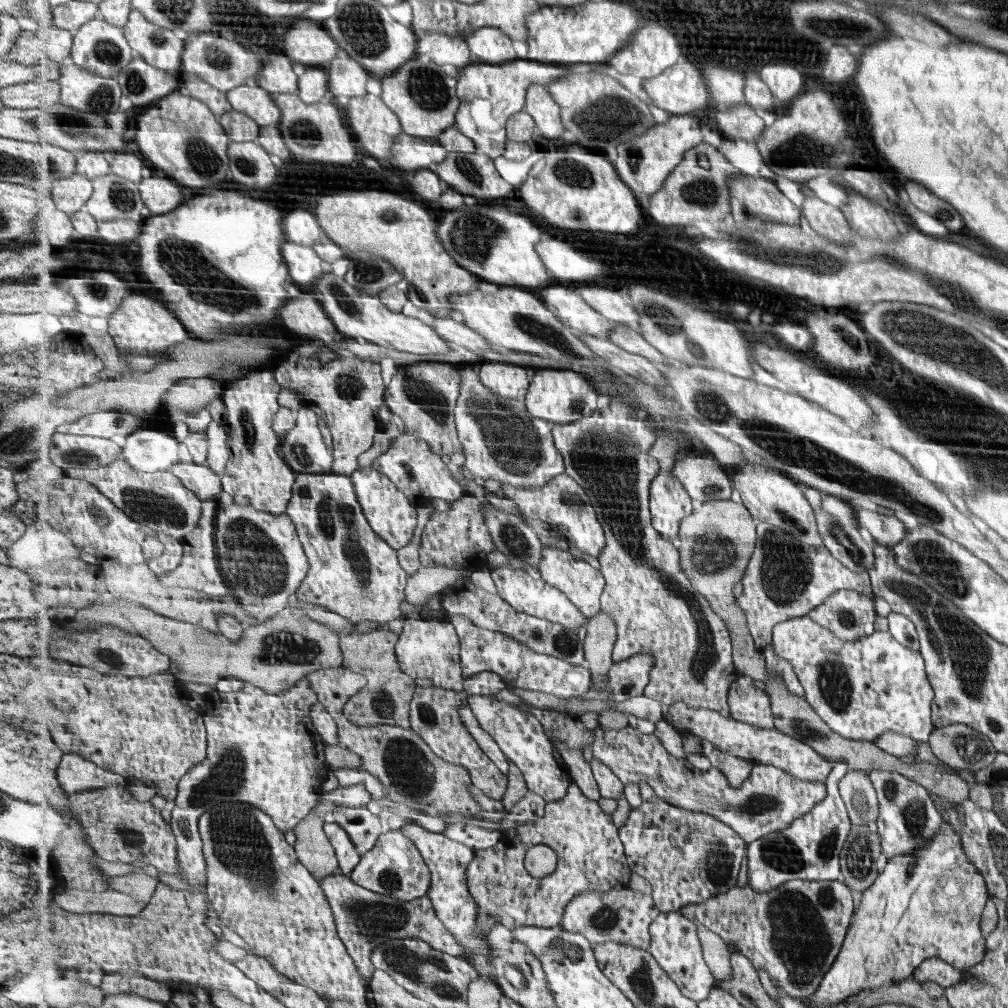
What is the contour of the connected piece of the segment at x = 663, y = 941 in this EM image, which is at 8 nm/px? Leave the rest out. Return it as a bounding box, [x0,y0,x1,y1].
[650,912,716,1003]

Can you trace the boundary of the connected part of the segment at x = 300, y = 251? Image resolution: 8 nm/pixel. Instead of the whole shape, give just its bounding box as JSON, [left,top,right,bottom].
[283,241,328,290]

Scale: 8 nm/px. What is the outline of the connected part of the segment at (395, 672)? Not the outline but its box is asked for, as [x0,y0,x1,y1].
[340,630,417,729]

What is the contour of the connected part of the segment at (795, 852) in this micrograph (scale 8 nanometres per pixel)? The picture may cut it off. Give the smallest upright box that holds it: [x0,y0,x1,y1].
[747,761,853,892]

